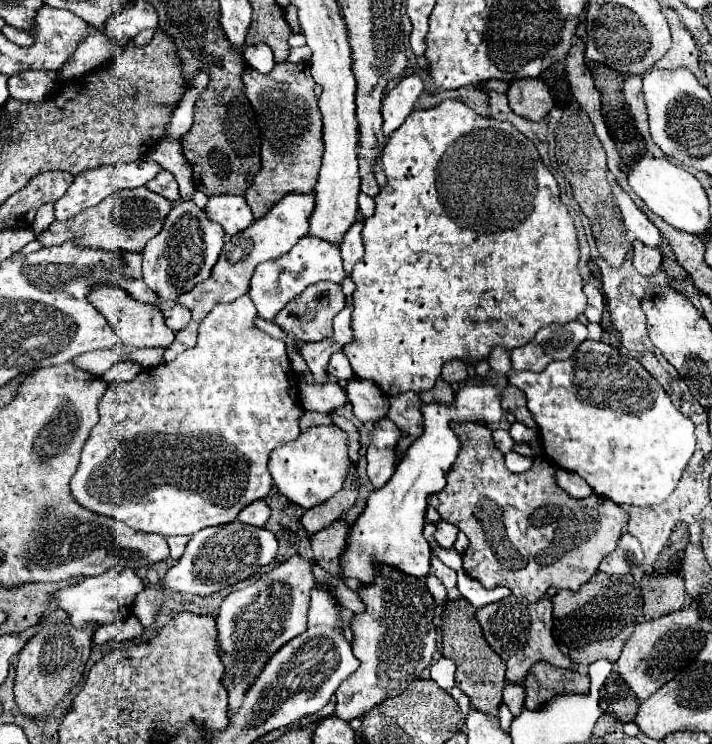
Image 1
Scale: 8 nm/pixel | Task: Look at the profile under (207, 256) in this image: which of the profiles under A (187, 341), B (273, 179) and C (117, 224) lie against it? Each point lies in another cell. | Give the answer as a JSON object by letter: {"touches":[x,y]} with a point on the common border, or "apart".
{"A":{"touches":[204,279]},"B":"apart","C":{"touches":[161,228]}}

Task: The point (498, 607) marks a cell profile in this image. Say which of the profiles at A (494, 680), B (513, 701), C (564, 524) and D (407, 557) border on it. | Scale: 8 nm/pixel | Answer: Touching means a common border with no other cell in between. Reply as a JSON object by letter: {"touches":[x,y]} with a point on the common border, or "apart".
{"A":{"touches":[491,647]},"B":{"touches":[514,683]},"C":{"touches":[527,598]},"D":"apart"}

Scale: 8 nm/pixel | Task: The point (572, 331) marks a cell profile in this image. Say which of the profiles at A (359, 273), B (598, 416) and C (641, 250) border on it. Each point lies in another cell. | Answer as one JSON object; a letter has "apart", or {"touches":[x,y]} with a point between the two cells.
{"A":{"touches":[539,330]},"B":{"touches":[551,362]},"C":"apart"}

